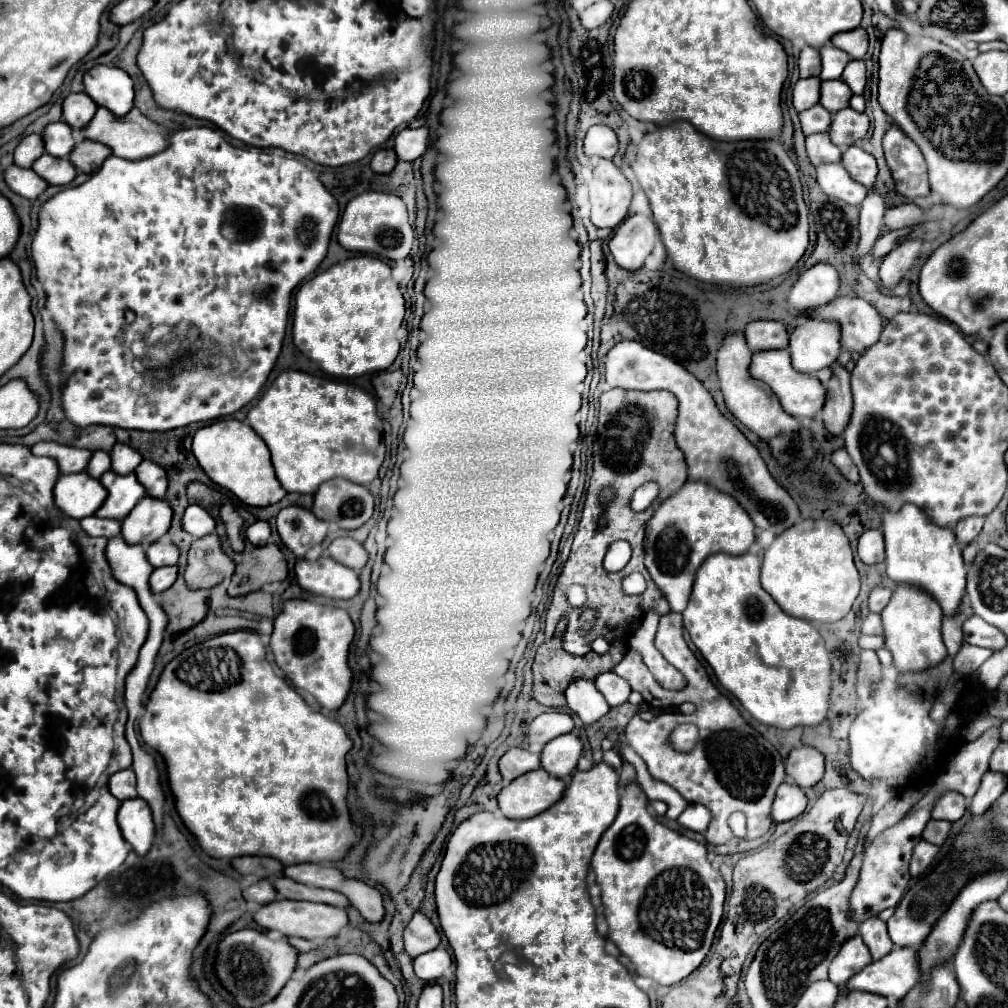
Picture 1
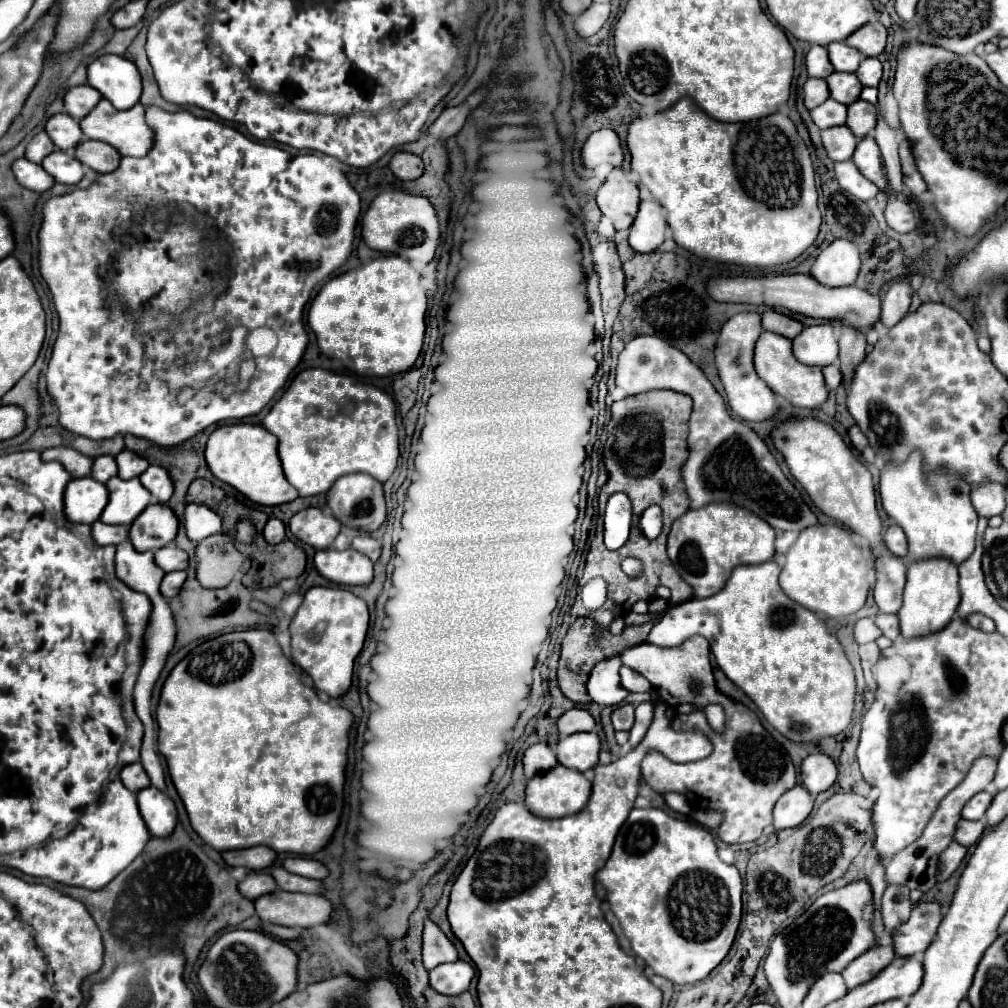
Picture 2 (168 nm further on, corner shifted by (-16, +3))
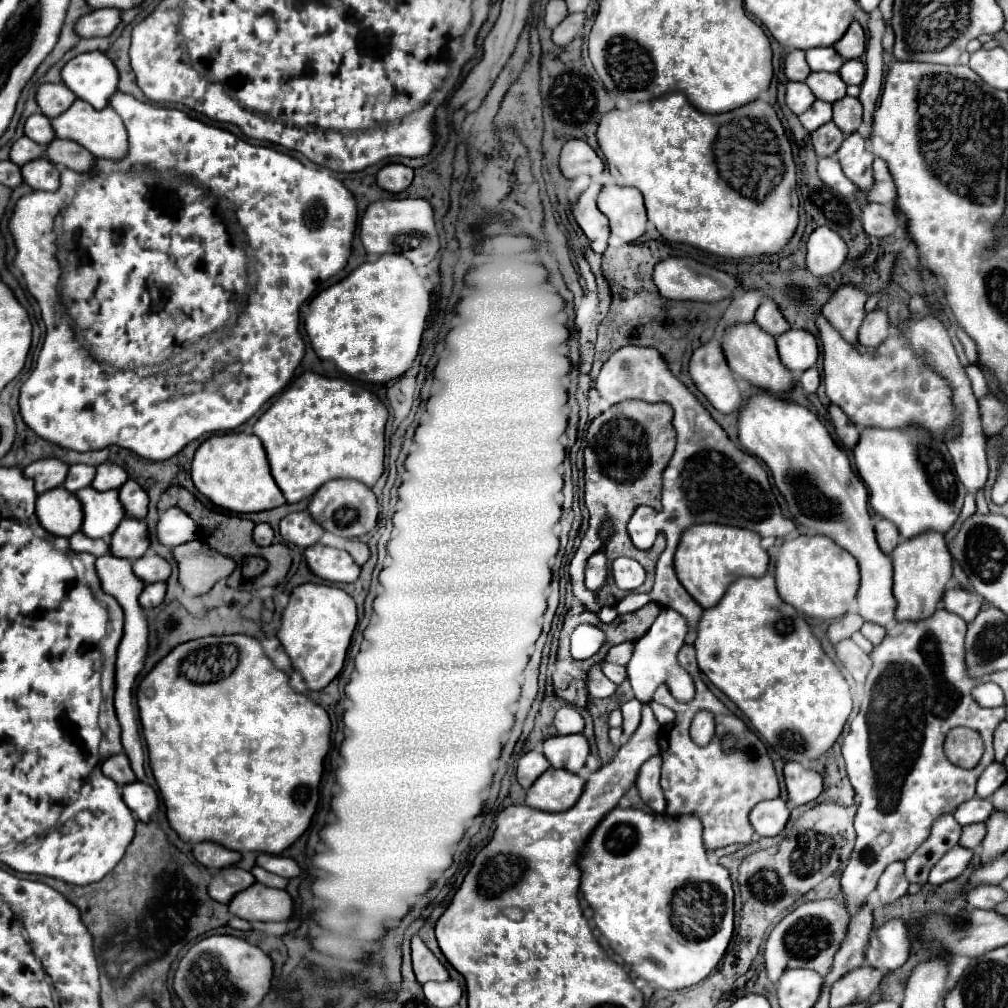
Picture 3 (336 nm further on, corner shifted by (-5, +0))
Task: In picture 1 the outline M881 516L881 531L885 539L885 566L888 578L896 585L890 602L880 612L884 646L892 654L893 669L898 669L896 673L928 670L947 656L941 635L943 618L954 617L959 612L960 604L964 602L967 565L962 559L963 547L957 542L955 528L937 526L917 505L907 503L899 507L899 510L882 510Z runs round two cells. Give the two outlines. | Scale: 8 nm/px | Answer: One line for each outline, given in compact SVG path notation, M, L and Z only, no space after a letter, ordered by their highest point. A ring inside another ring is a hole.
M910 503L899 510L882 510L881 516L888 578L895 585L915 586L930 594L940 603L944 617L954 617L964 602L967 583L967 565L962 559L963 547L957 542L955 528L937 526L924 510Z
M896 585L884 610L880 612L885 649L893 658L893 669L898 674L928 670L941 663L947 656L941 635L943 611L940 603L915 586Z

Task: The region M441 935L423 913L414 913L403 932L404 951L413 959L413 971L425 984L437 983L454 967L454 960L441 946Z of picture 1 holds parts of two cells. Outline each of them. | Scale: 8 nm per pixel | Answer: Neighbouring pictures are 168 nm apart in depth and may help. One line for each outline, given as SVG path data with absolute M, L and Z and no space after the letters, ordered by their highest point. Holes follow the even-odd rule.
M414 913L403 932L404 951L409 957L423 955L441 946L441 935L436 926L423 913Z
M438 946L433 951L427 951L423 955L416 956L413 959L413 971L416 977L425 984L437 983L438 979L448 975L448 967L450 971L454 967L454 960L450 954L442 946Z

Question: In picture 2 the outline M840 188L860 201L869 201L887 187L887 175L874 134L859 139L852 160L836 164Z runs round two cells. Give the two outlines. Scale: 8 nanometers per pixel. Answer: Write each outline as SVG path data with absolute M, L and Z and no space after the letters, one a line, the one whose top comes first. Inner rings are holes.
M874 134L859 139L852 160L863 176L876 184L881 191L885 191L887 187L885 164Z
M853 160L838 162L835 174L840 188L860 201L872 200L881 192L876 184L863 176Z

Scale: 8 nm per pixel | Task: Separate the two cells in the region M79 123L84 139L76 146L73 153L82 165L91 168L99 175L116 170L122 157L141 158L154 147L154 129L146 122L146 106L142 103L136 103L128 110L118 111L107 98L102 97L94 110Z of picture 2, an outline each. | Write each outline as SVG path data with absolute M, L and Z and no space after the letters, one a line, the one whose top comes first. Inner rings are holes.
M102 97L94 110L82 118L79 123L84 133L84 139L106 142L121 152L122 157L141 158L154 147L154 129L149 127L146 122L146 106L142 103L136 103L133 108L128 110L118 111L107 98Z
M83 139L73 151L77 160L97 174L110 173L120 165L122 158L114 146L99 140Z

